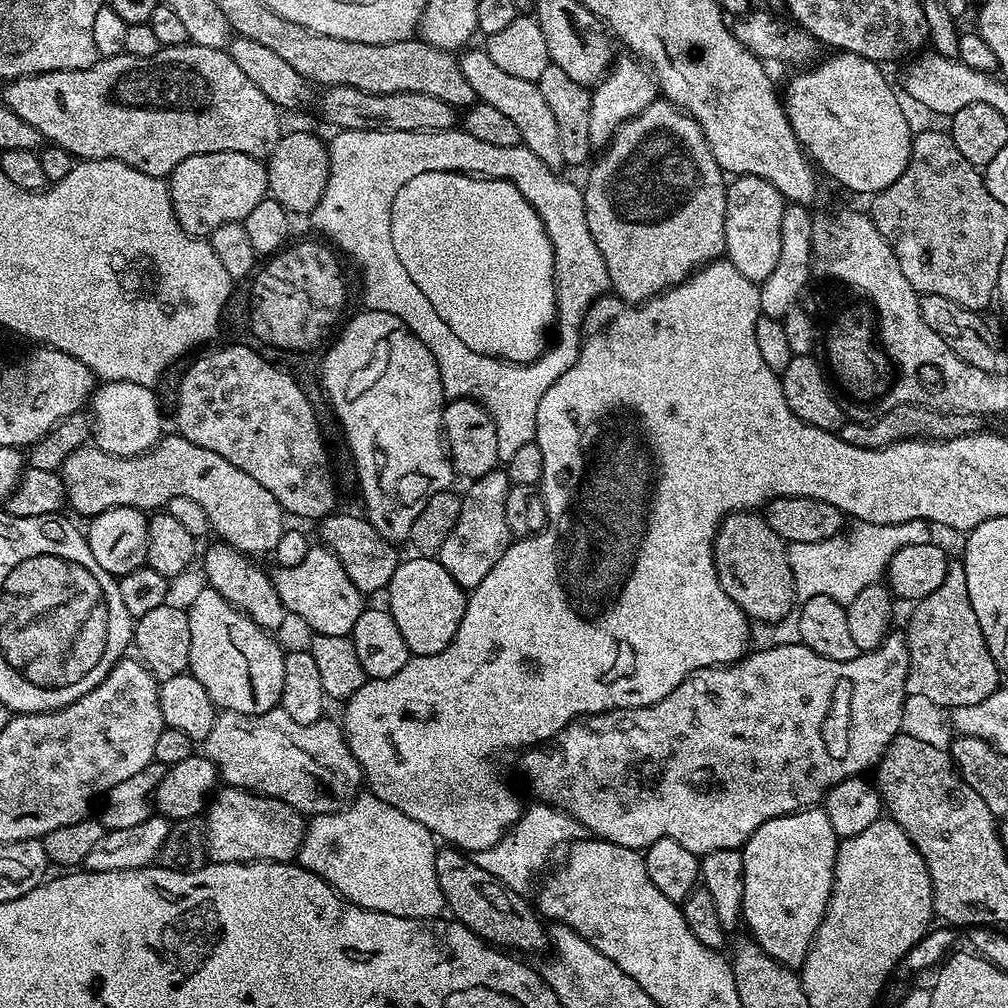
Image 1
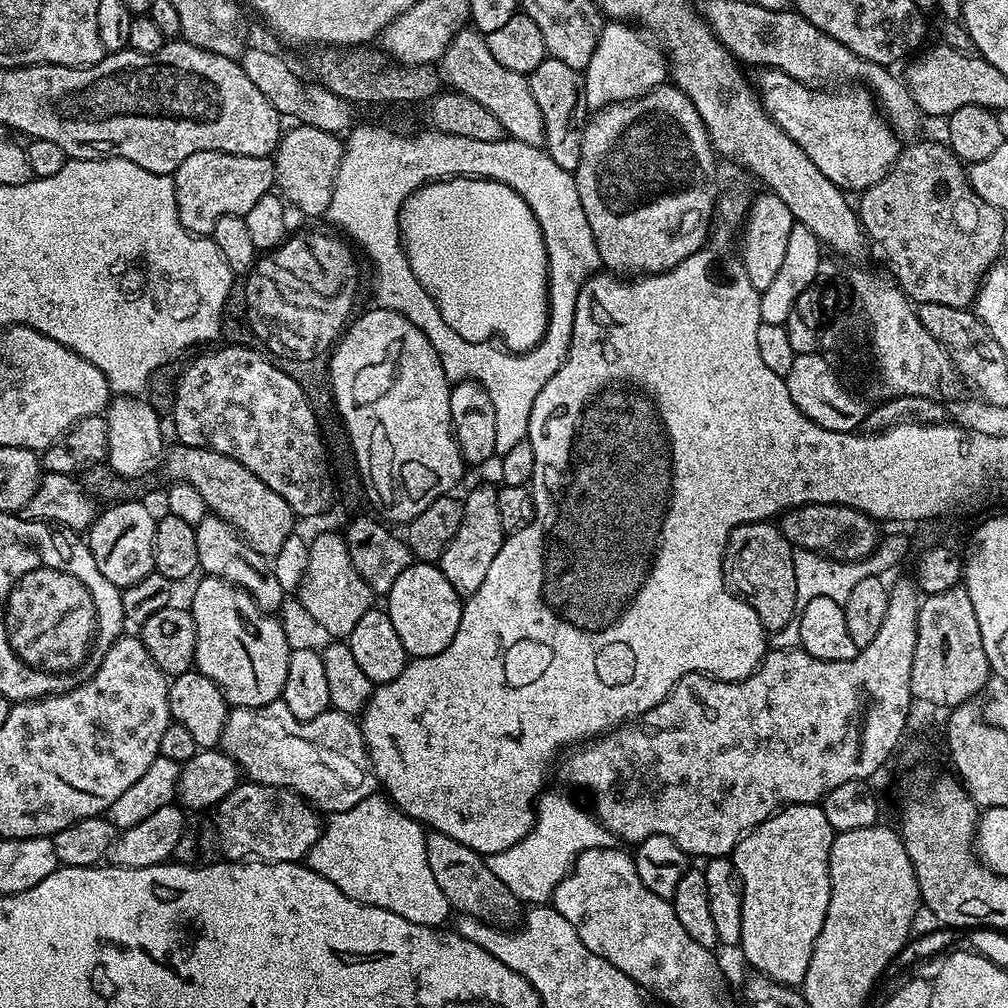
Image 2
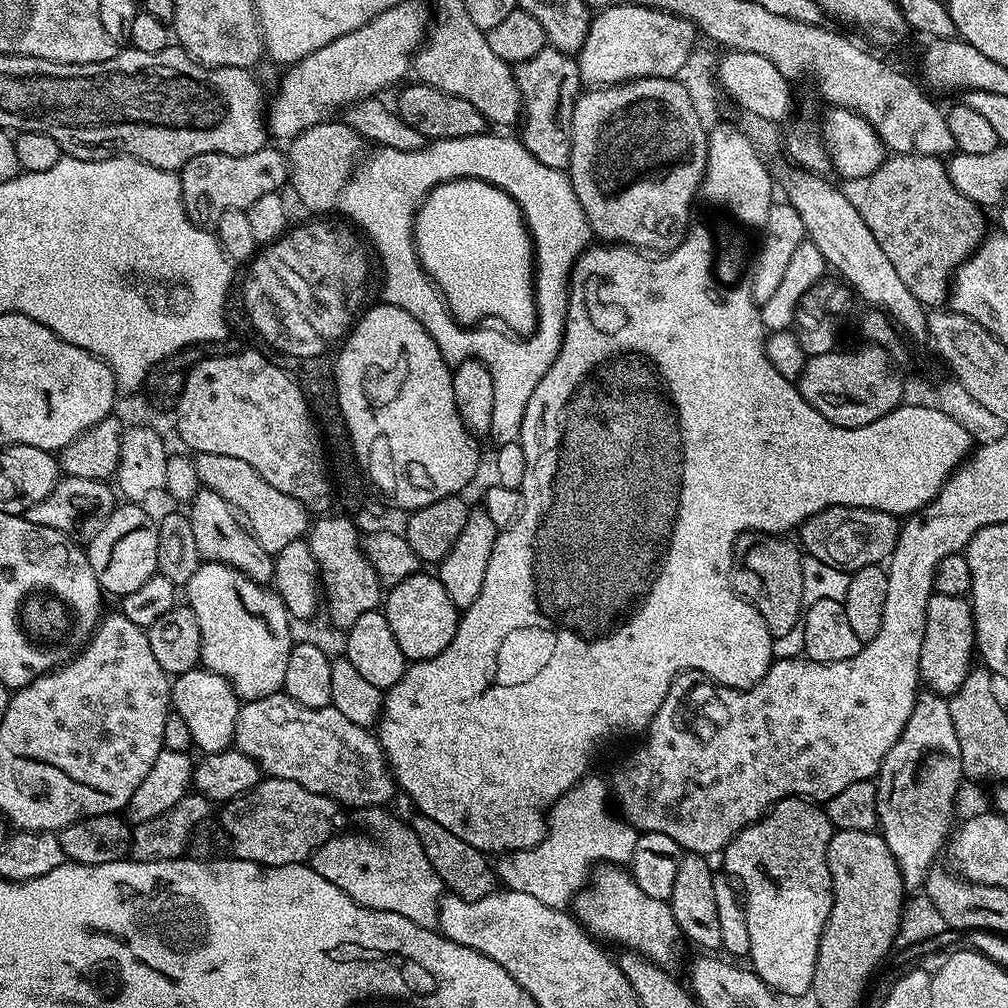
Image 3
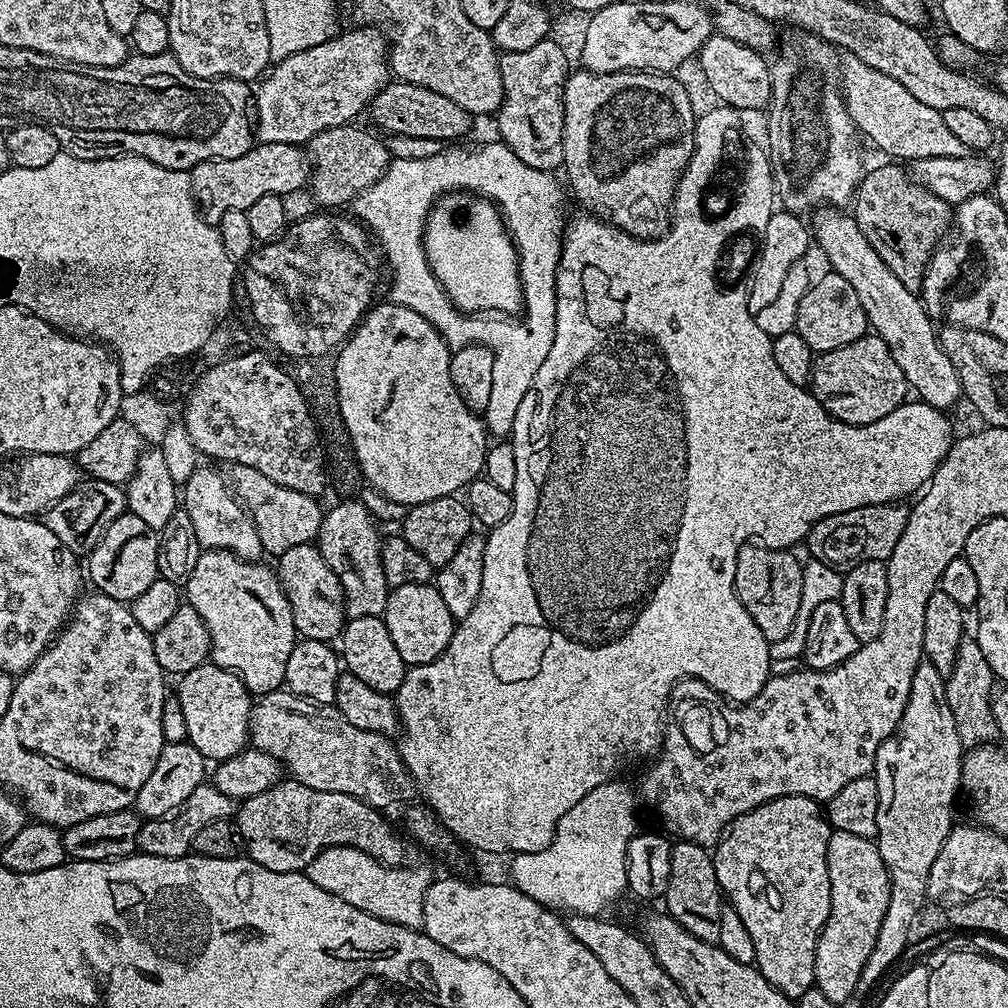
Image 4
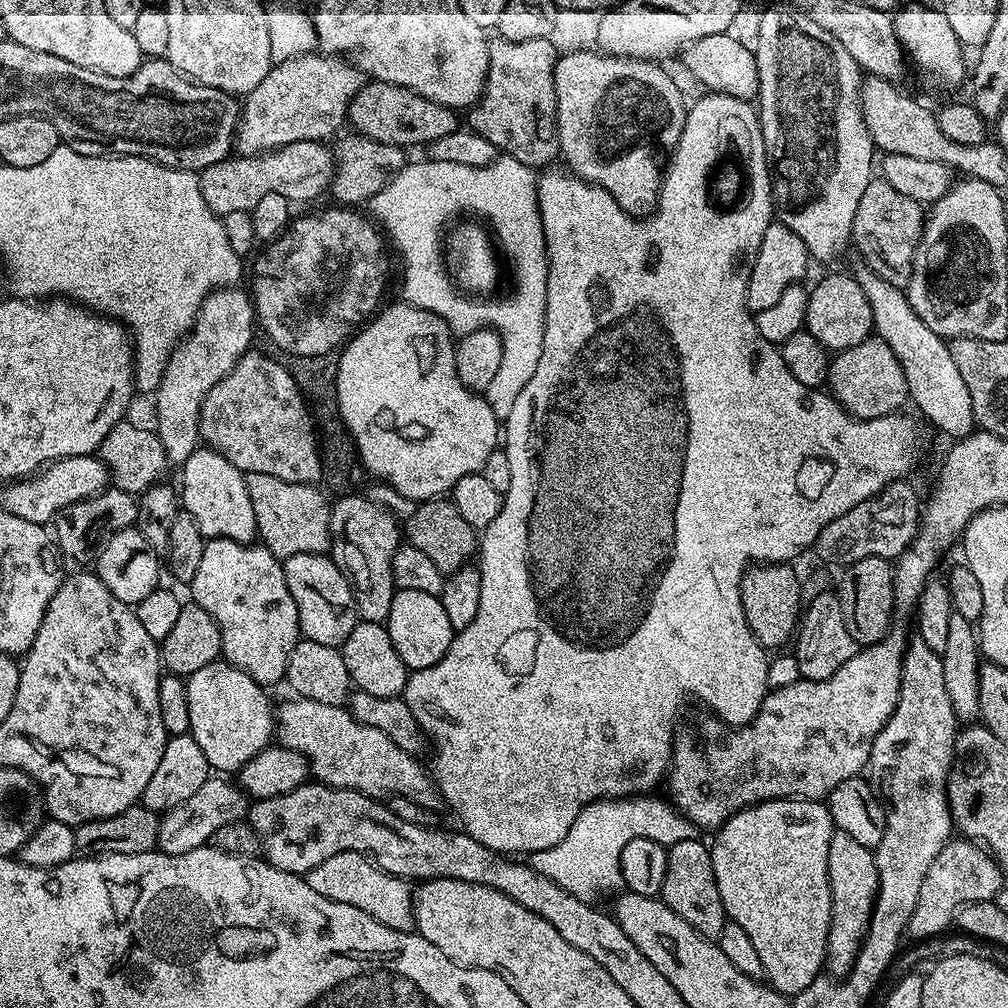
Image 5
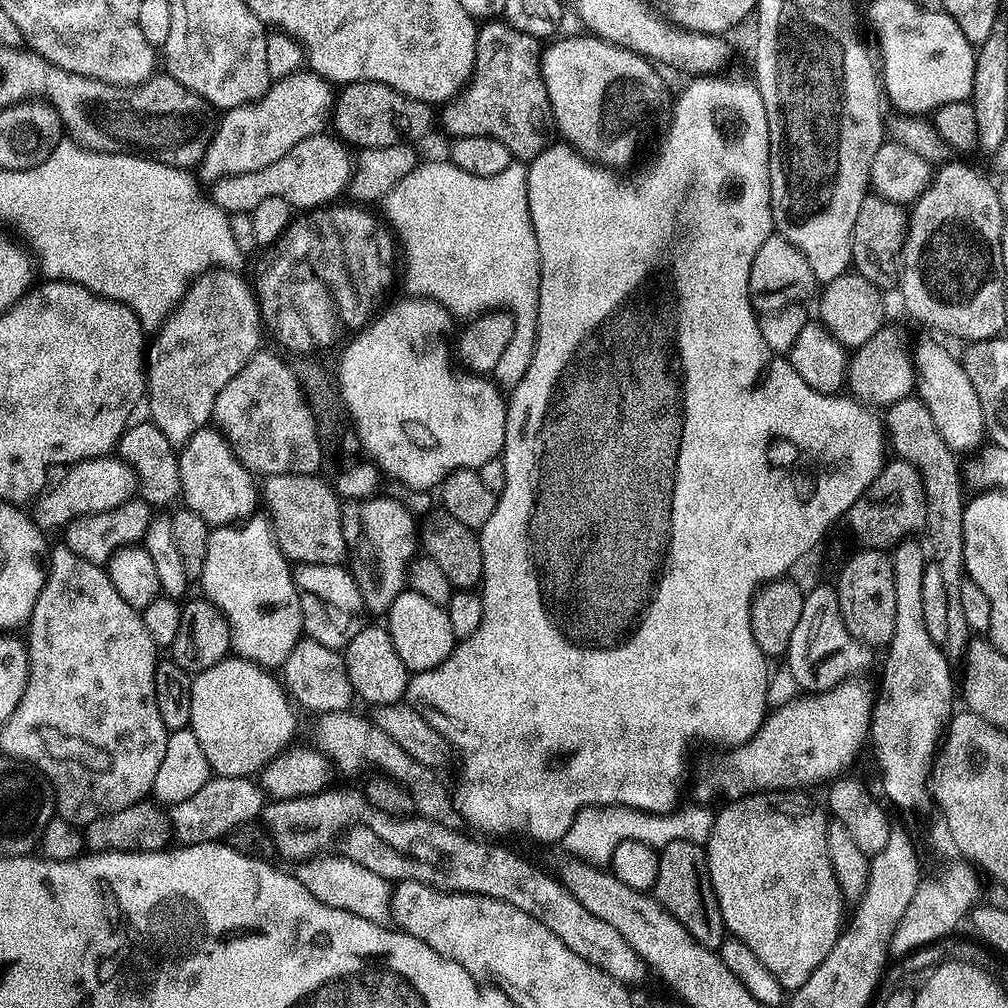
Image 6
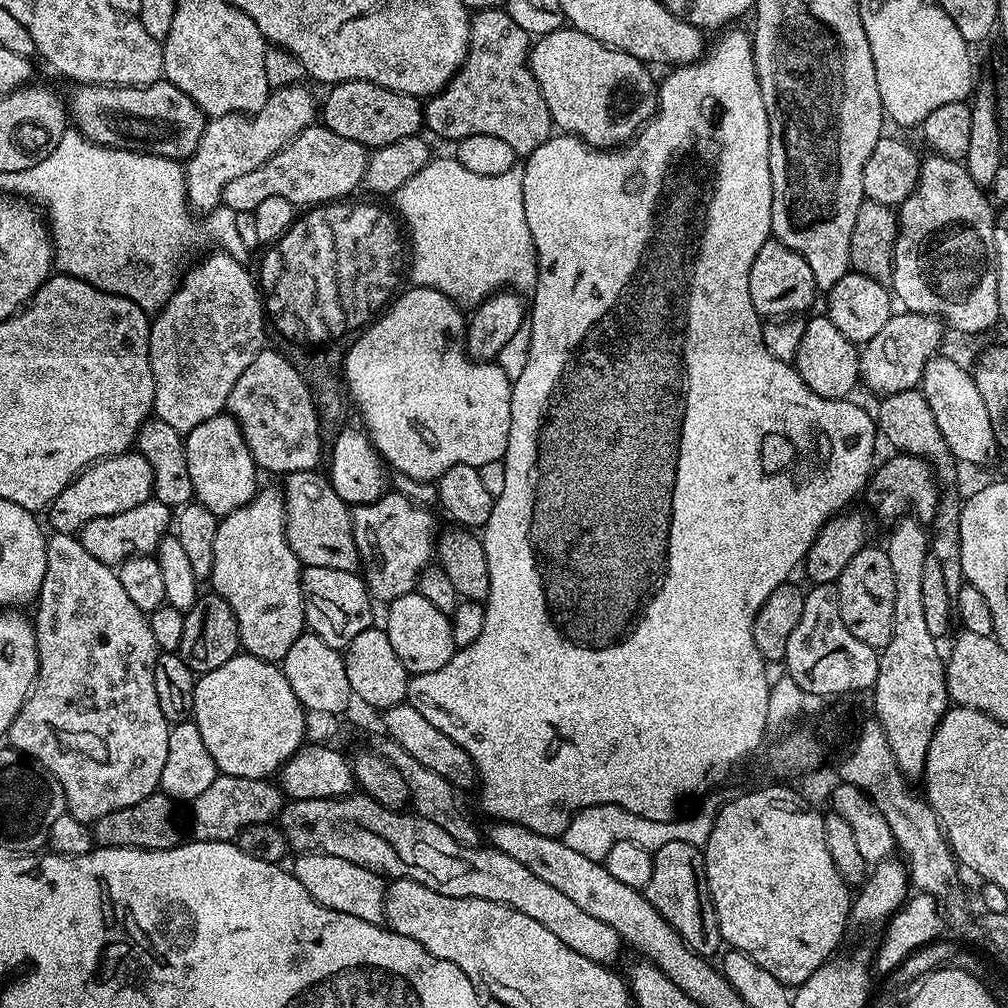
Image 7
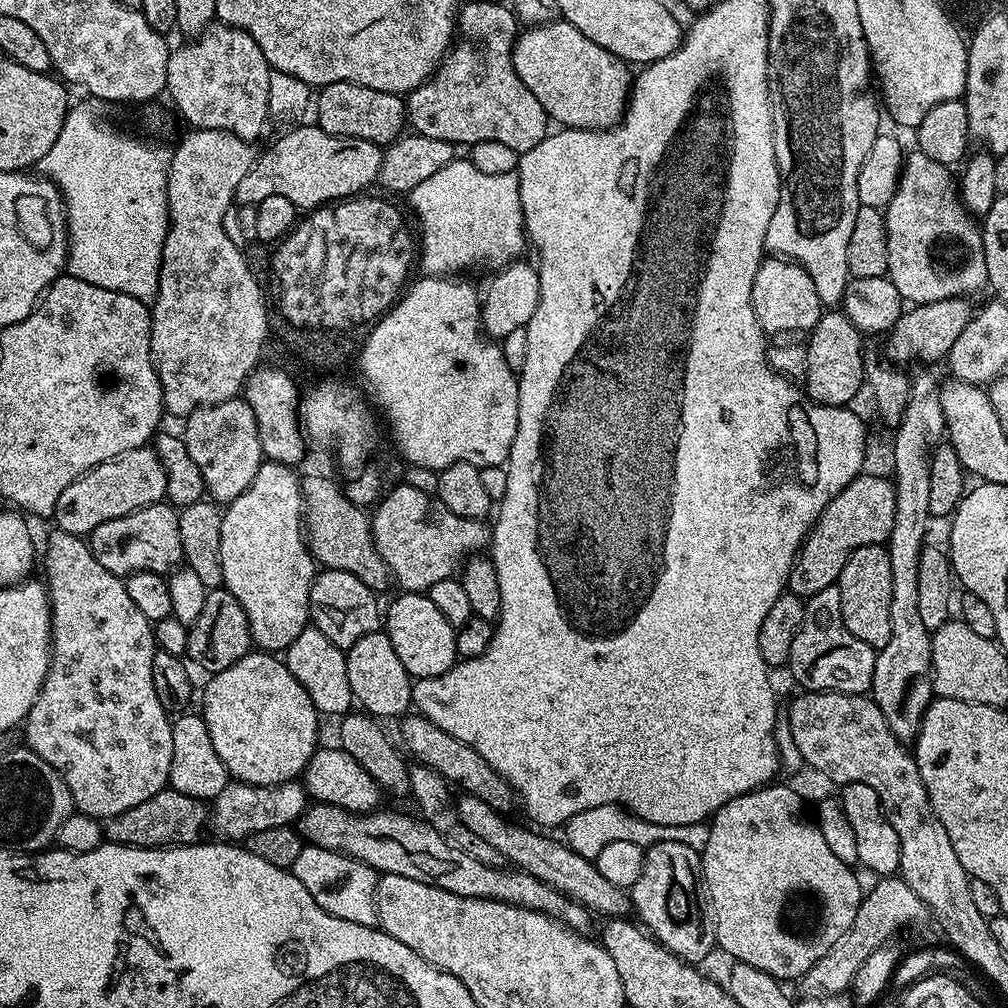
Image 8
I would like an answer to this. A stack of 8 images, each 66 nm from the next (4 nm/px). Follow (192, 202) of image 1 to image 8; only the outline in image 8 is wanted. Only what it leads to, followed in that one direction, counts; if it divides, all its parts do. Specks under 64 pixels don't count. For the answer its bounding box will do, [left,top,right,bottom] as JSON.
[234,126,384,210]

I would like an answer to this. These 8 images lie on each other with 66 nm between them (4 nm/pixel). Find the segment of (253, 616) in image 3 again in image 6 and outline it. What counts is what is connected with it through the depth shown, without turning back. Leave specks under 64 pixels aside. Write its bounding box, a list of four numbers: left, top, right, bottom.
[198,514,304,669]

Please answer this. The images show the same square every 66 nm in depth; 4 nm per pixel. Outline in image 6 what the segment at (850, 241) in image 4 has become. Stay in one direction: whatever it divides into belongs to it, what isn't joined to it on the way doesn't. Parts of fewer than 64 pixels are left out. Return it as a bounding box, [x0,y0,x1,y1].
[914,340,986,454]

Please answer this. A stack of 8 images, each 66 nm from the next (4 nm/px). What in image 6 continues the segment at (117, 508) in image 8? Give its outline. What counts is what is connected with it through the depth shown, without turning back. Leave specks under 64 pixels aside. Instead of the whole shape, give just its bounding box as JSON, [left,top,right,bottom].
[31,454,138,530]

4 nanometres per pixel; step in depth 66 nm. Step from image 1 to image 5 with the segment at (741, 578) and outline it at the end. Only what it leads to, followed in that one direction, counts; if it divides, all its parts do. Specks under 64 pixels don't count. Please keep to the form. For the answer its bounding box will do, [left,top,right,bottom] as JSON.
[740,562,802,650]

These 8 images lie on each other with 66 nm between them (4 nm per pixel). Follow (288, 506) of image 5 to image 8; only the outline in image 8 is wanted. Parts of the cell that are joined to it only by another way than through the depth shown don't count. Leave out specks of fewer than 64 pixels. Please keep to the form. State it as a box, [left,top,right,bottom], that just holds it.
[300,475,390,594]

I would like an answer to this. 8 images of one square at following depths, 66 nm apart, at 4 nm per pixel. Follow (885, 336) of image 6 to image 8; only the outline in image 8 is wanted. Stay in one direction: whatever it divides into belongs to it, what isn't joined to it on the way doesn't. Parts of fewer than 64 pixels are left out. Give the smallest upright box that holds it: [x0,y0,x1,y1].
[887,298,974,366]

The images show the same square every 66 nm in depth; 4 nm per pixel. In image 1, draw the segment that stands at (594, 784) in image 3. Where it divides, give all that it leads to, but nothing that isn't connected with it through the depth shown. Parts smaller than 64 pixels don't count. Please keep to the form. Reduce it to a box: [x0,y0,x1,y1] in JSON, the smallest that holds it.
[474,802,584,894]

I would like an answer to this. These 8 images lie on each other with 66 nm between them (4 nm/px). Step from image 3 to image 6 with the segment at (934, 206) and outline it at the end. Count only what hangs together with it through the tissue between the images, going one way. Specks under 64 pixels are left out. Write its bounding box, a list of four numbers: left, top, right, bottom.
[852,194,909,290]

